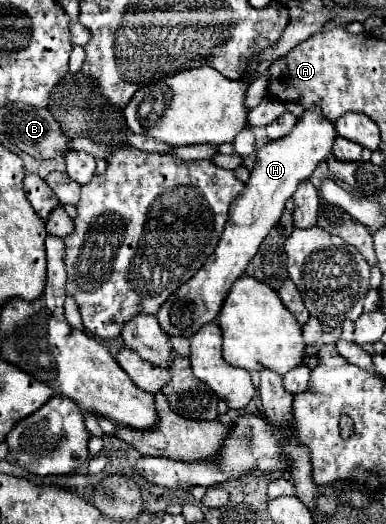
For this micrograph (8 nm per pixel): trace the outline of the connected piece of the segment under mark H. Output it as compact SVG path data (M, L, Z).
M313 106L303 112L291 134L287 134L285 138L269 140L259 148L251 176L243 192L229 208L229 218L215 252L205 260L205 264L191 280L187 280L173 296L169 296L169 300L165 300L165 304L157 312L157 320L167 334L191 336L193 332L197 332L197 328L217 318L221 300L225 300L229 288L233 286L233 280L237 280L237 276L245 272L263 238L279 222L285 210L285 202L293 196L297 186L313 174L319 162L329 158L335 138L335 124L321 112L319 106Z

